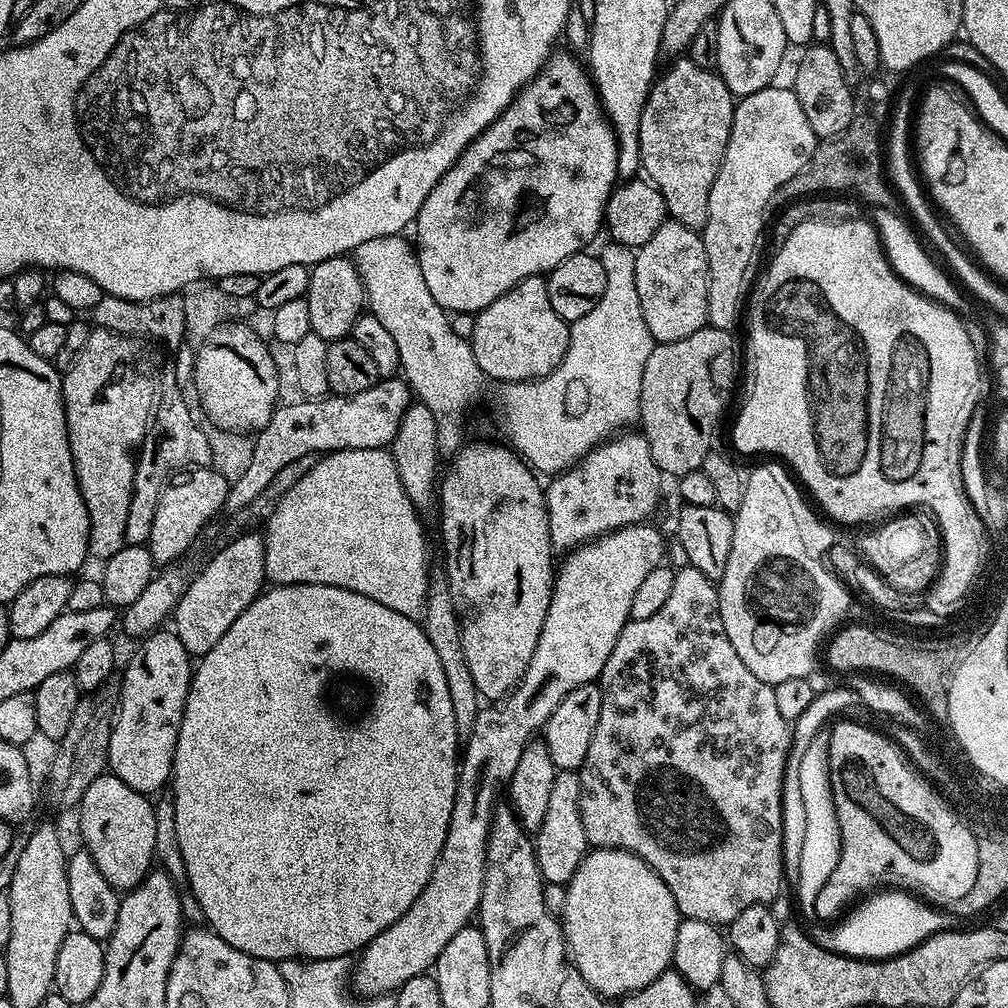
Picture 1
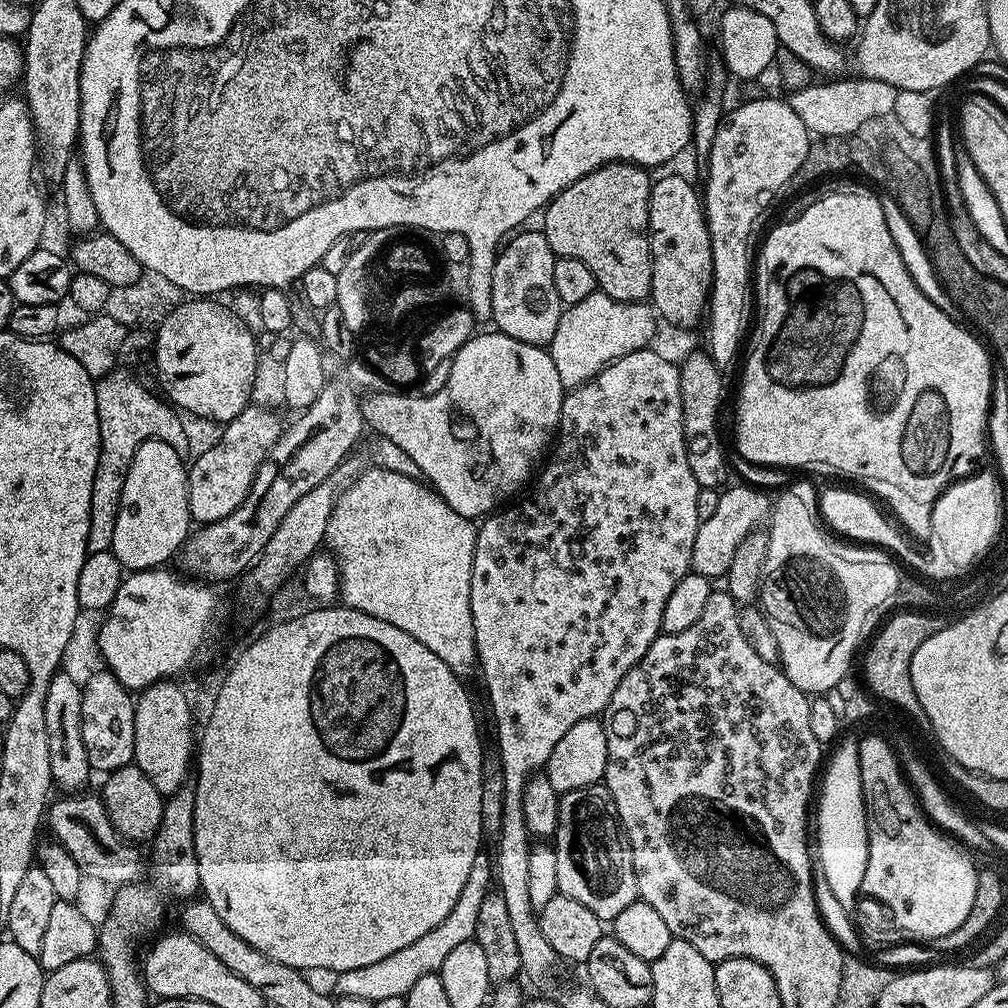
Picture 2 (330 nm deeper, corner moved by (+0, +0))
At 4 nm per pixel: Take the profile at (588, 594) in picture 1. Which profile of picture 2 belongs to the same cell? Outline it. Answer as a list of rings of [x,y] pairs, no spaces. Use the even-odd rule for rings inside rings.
[[[731,485],[723,489],[713,517],[700,521],[698,538],[694,542],[691,571],[711,580],[725,577],[734,551],[746,538],[746,534],[757,531],[771,515],[771,497],[748,486]]]

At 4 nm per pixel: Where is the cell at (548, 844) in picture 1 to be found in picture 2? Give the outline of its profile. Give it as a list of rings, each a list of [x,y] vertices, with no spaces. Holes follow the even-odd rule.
[[[603,783],[582,786],[582,790],[561,795],[554,847],[558,858],[559,895],[582,902],[586,910],[594,910],[600,921],[615,920],[626,906],[638,899],[640,891],[632,851],[622,839],[614,798],[610,798],[610,790]]]

